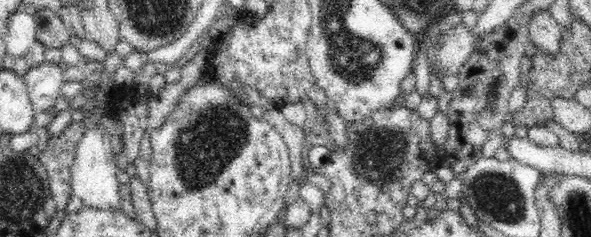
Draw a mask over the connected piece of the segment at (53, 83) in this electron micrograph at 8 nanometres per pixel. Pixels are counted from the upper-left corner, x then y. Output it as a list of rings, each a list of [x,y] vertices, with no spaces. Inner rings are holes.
[[[42,63],[23,74],[29,99],[35,112],[52,110],[56,99],[61,95],[64,76],[62,69],[52,63]]]

